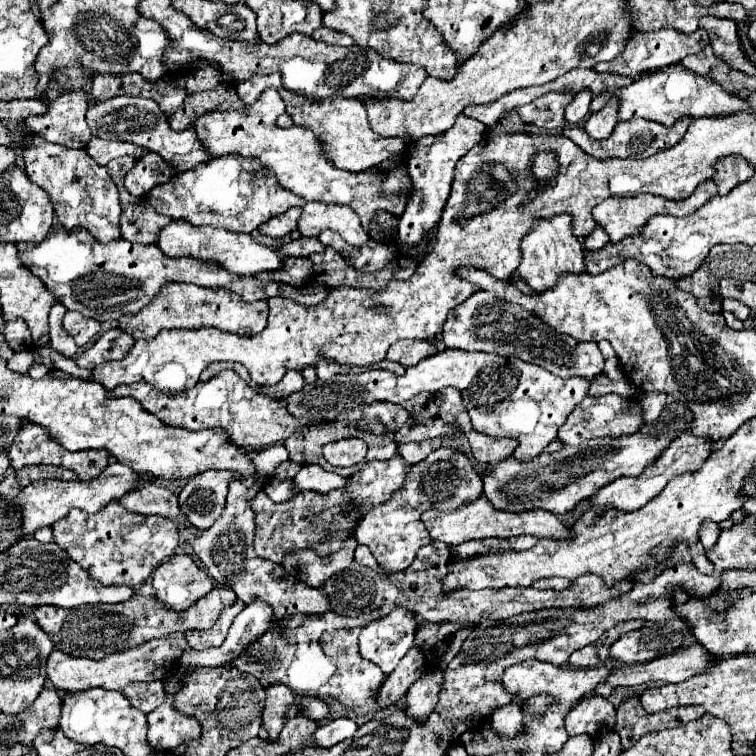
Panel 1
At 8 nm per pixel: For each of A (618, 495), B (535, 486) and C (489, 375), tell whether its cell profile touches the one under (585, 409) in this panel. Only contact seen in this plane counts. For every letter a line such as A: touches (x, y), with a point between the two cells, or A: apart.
A: apart
B: touches (602, 437)
C: touches (570, 414)

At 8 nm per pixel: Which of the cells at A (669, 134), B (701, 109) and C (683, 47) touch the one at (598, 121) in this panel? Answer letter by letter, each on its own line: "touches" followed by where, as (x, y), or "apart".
A: touches (601, 138)
B: touches (606, 105)
C: apart

